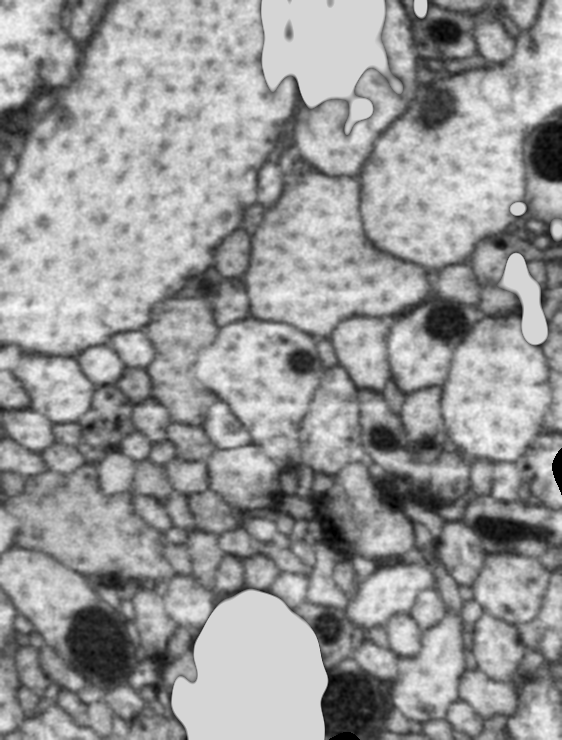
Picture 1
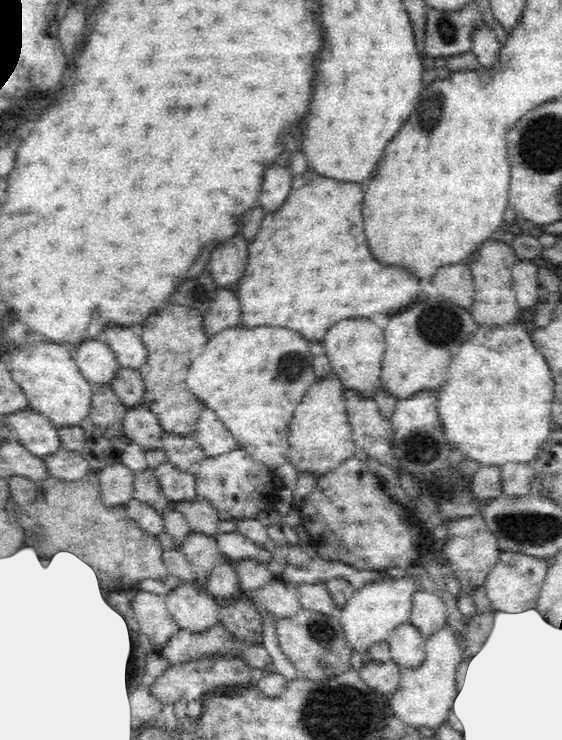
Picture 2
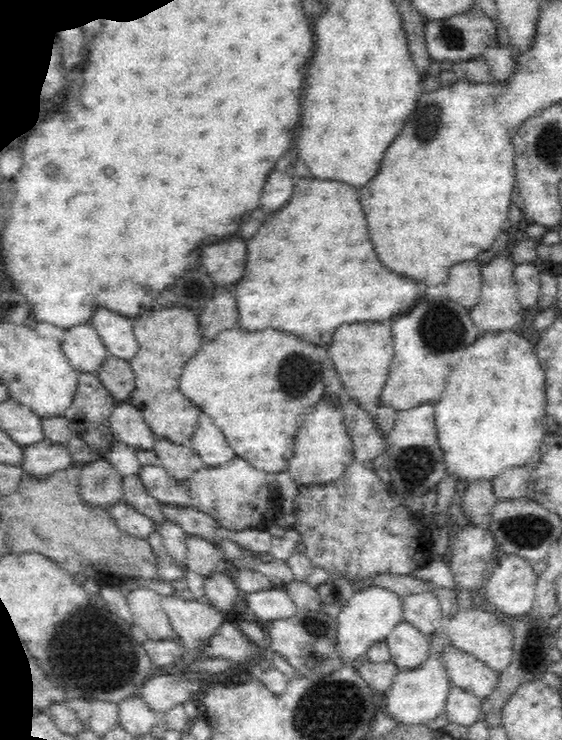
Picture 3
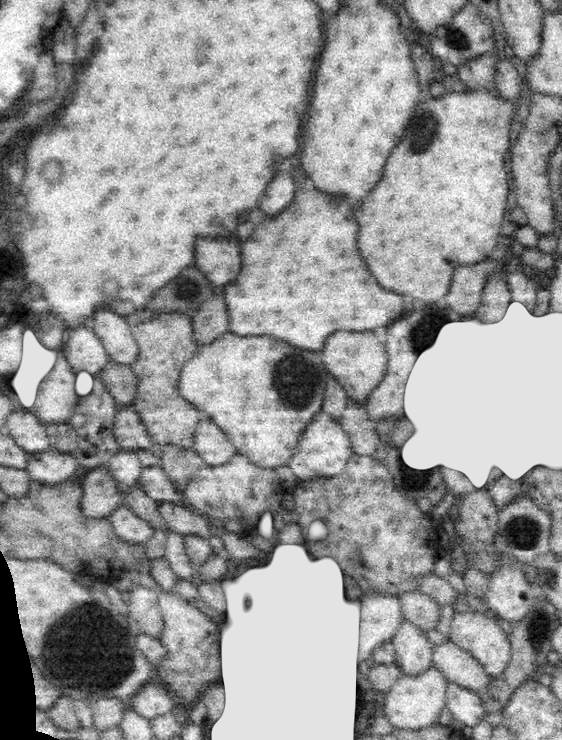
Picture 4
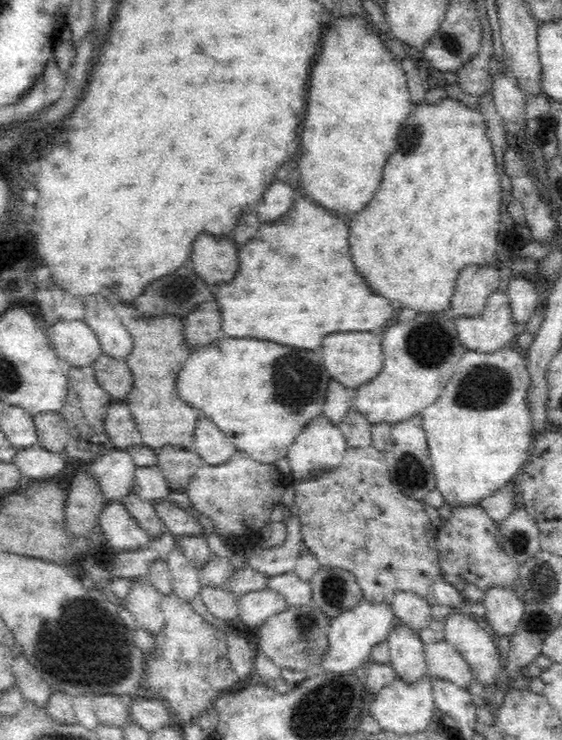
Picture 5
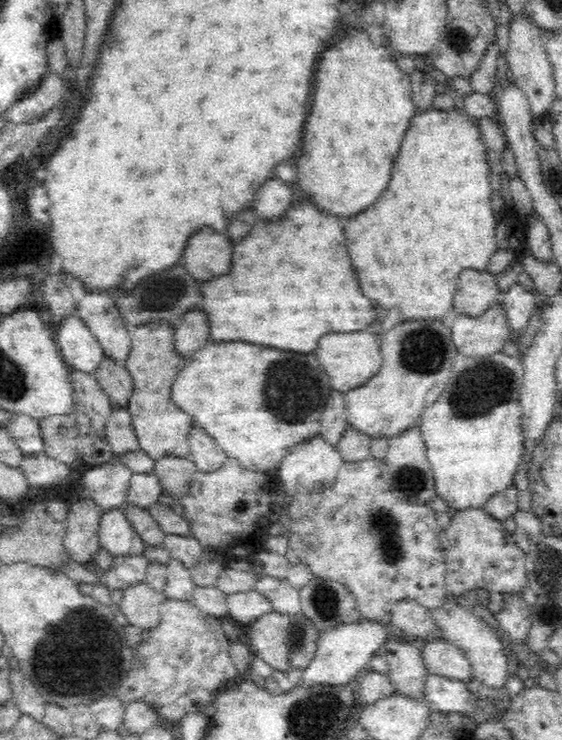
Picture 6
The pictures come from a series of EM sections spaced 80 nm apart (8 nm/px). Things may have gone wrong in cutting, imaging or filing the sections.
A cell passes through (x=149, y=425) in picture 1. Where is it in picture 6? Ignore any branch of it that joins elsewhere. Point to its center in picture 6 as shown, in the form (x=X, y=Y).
(x=118, y=429)

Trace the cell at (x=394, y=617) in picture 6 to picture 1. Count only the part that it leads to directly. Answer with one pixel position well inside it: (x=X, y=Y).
(x=428, y=609)

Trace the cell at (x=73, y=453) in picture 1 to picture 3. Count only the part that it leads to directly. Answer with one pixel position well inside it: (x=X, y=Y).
(x=39, y=461)

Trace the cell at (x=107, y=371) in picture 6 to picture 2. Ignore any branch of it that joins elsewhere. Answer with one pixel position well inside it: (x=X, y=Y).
(x=127, y=383)

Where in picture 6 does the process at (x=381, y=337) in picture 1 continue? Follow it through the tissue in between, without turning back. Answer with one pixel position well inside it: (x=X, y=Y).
(x=351, y=358)

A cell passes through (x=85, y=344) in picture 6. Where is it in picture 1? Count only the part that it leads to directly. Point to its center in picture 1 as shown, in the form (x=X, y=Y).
(x=99, y=363)

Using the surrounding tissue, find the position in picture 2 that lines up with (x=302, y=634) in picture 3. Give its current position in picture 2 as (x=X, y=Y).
(x=301, y=636)

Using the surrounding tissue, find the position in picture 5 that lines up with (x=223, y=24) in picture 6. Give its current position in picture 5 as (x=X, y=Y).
(x=228, y=29)

